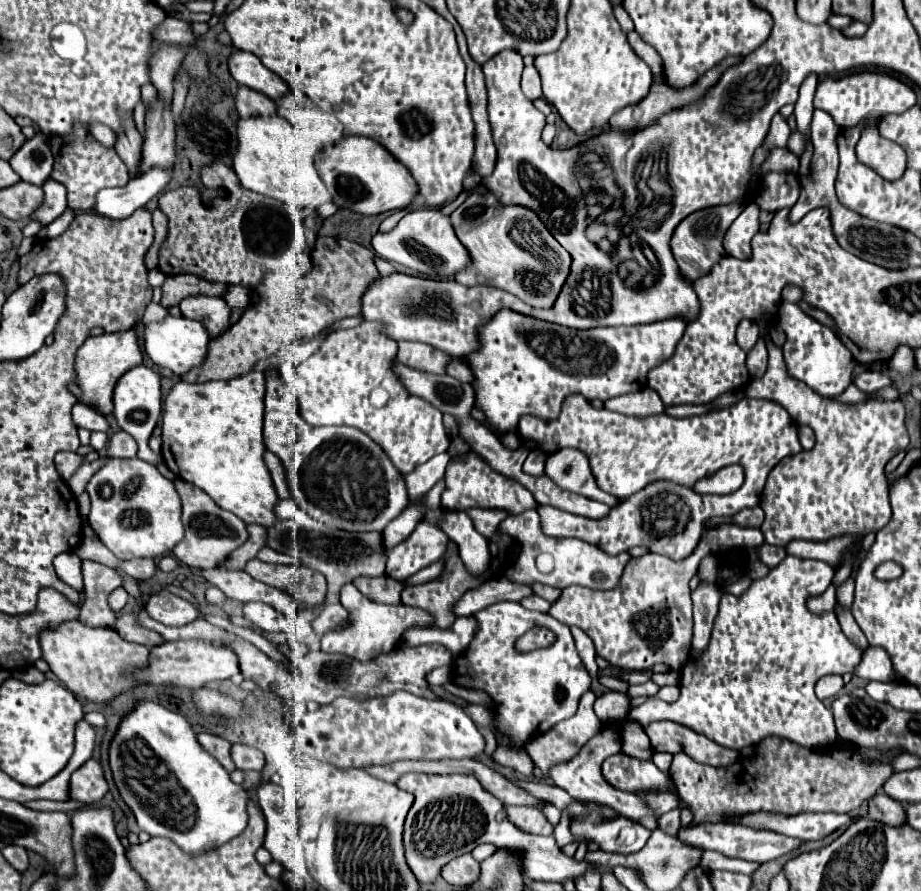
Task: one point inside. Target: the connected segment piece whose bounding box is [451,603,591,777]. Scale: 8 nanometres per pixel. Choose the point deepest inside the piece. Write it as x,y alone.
533,691

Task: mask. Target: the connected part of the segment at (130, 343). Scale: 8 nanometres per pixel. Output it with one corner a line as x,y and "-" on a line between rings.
135,327
129,331
117,331
117,333
101,333
97,337
89,337
85,345
77,351
75,359
75,371
77,371
77,383
83,391
81,401
85,405
97,405
103,415
109,415
113,411
113,389
123,373
143,363
143,351
137,339

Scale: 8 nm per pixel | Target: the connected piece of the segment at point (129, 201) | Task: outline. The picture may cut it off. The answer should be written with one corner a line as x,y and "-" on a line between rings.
151,167
145,175
131,179
125,187
103,189
97,193
95,213
109,219
125,219
139,207
147,205
153,197
165,191
173,177
173,167

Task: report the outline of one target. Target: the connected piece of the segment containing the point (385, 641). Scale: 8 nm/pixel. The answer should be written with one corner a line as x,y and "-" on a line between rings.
345,583
343,589
339,591
339,595
341,595
341,605
349,611
351,625
347,625
347,629
343,629
343,631
331,631
331,633
323,635
321,649
327,653
341,653
341,655
347,655
347,657
353,657
359,661
367,661
381,653
393,651
399,645
399,639
407,627
411,627
411,625
431,627
433,625
433,617
429,613
425,613
423,609
407,607
407,605
373,603
367,597
363,597
353,583

